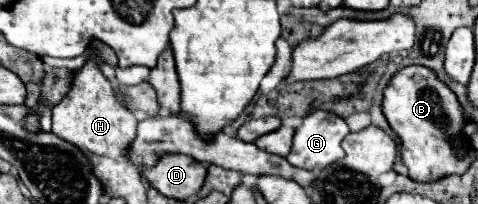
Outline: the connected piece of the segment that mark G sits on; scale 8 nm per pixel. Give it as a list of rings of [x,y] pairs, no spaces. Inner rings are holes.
[[[312,111],[310,115],[304,117],[304,123],[294,131],[294,143],[292,143],[292,151],[286,155],[286,159],[290,161],[290,165],[300,167],[300,169],[308,169],[308,171],[320,171],[324,167],[328,167],[332,161],[344,157],[344,149],[340,147],[342,139],[348,135],[348,125],[342,117],[338,117],[336,113],[328,113],[328,111]]]

